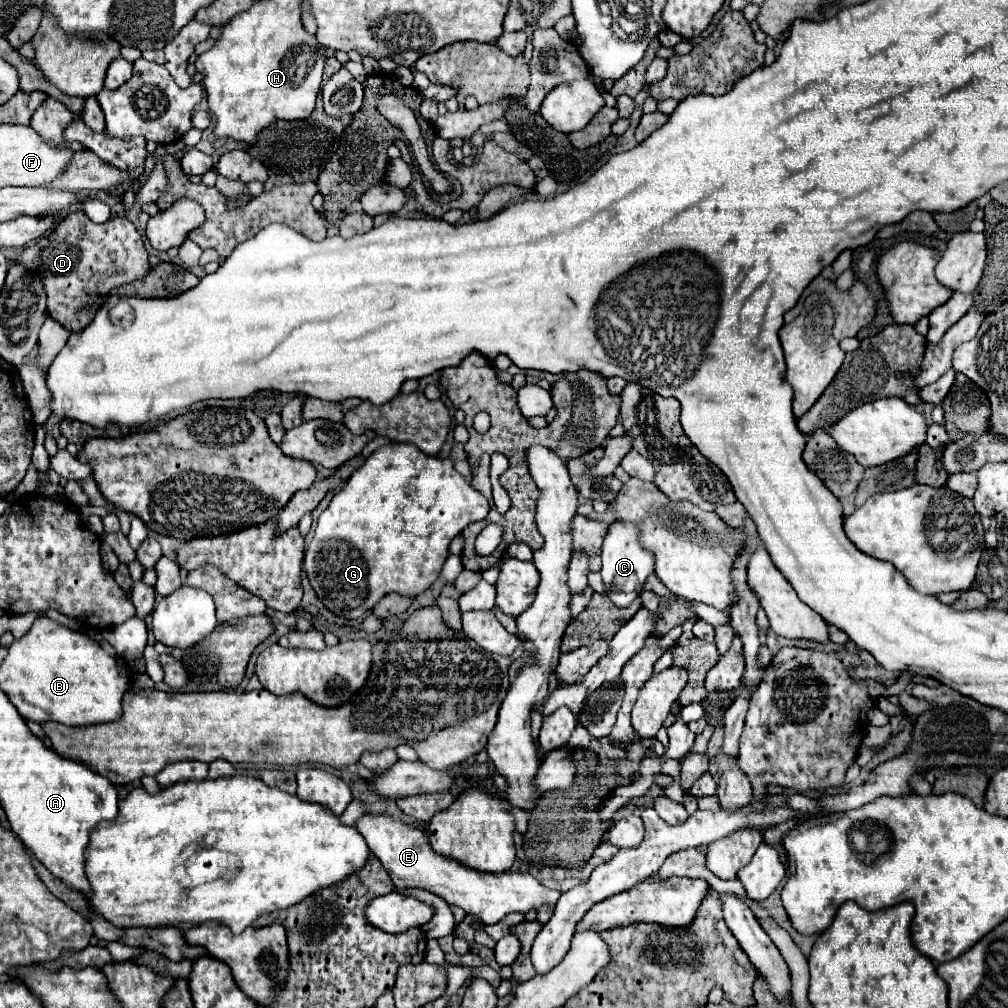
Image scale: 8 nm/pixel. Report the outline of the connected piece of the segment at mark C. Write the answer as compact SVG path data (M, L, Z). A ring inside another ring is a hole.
M618 520L614 524L610 524L610 530L604 538L600 574L604 578L606 594L608 594L608 598L612 598L612 602L616 602L616 606L628 606L628 602L632 602L642 592L646 578L654 572L654 554L650 550L646 550L638 538L640 538L638 526L618 522Z

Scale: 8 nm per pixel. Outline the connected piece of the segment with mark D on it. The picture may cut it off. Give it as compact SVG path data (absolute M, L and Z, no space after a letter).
M84 212L68 214L54 232L22 250L16 262L42 278L48 290L48 314L70 332L82 332L114 288L140 280L150 272L142 236L128 218L94 224Z

